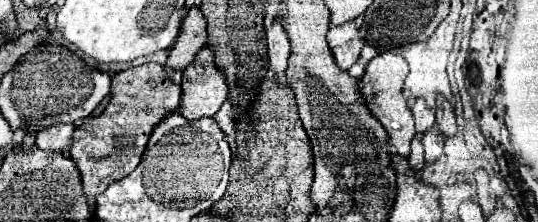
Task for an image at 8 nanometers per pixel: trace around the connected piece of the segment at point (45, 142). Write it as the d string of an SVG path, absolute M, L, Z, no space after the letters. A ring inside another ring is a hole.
M56 123L54 127L48 127L44 131L40 131L36 135L36 145L42 151L54 151L54 153L62 153L66 149L70 149L72 143L72 133L74 133L74 125L72 123Z

